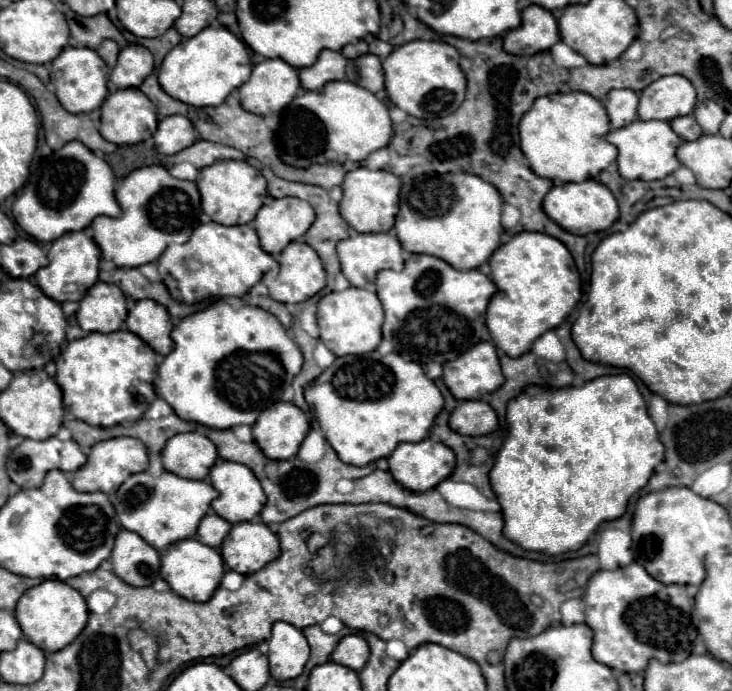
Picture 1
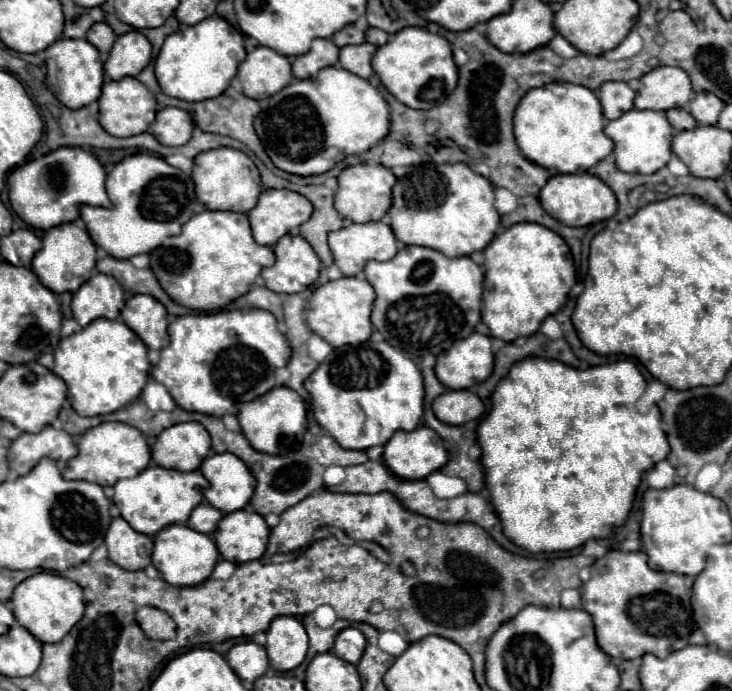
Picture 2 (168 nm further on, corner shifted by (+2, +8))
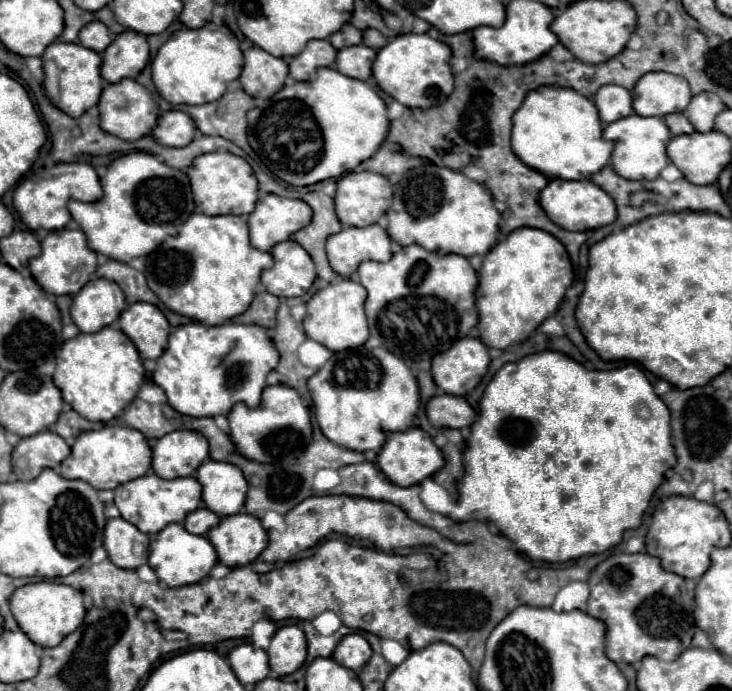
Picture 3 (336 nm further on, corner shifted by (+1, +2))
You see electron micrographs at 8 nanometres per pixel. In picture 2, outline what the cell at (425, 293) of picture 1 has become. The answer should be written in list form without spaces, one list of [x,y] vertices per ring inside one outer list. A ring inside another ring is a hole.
[[[410,245],[400,249],[396,257],[390,261],[368,261],[364,267],[364,275],[366,281],[376,291],[376,299],[370,315],[374,329],[380,331],[388,343],[404,349],[410,355],[418,357],[418,353],[422,351],[432,351],[432,355],[438,355],[446,351],[454,341],[468,337],[474,331],[476,323],[480,321],[484,273],[470,257],[450,259],[438,253],[436,249]]]

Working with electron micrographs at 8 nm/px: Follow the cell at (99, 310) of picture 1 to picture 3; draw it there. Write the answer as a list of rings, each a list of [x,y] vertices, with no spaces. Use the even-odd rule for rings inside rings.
[[[91,279],[91,283],[73,297],[71,317],[83,333],[95,333],[113,325],[125,307],[127,301],[117,283]]]

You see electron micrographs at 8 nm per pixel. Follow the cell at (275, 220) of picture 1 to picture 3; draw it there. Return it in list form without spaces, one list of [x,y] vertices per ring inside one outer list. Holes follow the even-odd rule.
[[[265,195],[249,215],[251,245],[259,251],[271,251],[293,233],[311,223],[311,207],[301,199]]]

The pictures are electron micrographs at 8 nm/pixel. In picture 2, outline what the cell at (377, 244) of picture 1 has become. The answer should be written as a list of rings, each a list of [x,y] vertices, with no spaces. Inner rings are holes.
[[[382,221],[350,223],[328,237],[334,263],[344,275],[358,275],[366,261],[388,261],[396,255],[398,243],[392,229]]]

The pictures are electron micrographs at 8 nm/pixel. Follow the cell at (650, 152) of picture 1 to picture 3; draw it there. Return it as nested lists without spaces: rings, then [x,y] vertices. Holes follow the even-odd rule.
[[[629,115],[615,123],[609,123],[603,131],[603,137],[615,143],[611,165],[615,167],[617,175],[623,175],[623,179],[655,179],[669,163],[665,149],[671,141],[671,131],[661,119],[643,119],[639,115]]]

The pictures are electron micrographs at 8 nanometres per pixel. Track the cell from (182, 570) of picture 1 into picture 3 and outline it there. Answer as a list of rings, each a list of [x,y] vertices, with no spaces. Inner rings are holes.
[[[171,523],[163,531],[159,531],[151,539],[151,551],[149,551],[149,567],[155,571],[159,581],[163,581],[169,587],[183,587],[191,583],[199,583],[205,577],[209,577],[209,571],[217,563],[217,553],[207,537],[191,535],[185,531],[183,525]]]

